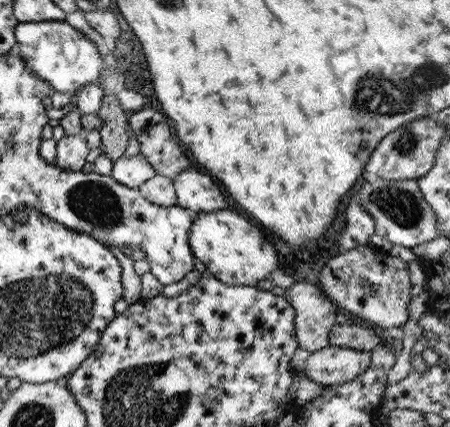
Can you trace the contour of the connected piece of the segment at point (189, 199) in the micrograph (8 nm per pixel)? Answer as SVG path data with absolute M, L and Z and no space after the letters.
M188 169L178 173L172 182L178 207L191 210L197 215L227 209L221 186L207 173Z

